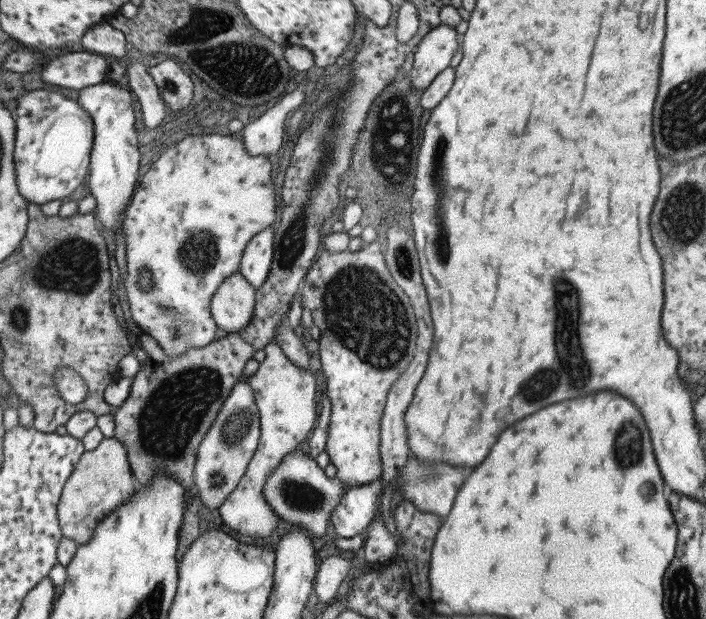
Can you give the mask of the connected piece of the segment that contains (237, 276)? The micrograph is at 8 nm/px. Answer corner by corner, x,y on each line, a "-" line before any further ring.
238,271
217,286
210,298
209,310
217,328
233,334
251,322
253,306
254,288

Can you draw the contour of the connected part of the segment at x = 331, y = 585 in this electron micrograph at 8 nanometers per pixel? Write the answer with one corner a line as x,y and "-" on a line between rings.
331,555
322,559
314,576
312,601
329,603
332,598
335,598
337,589
349,568
351,568
350,560
341,556

